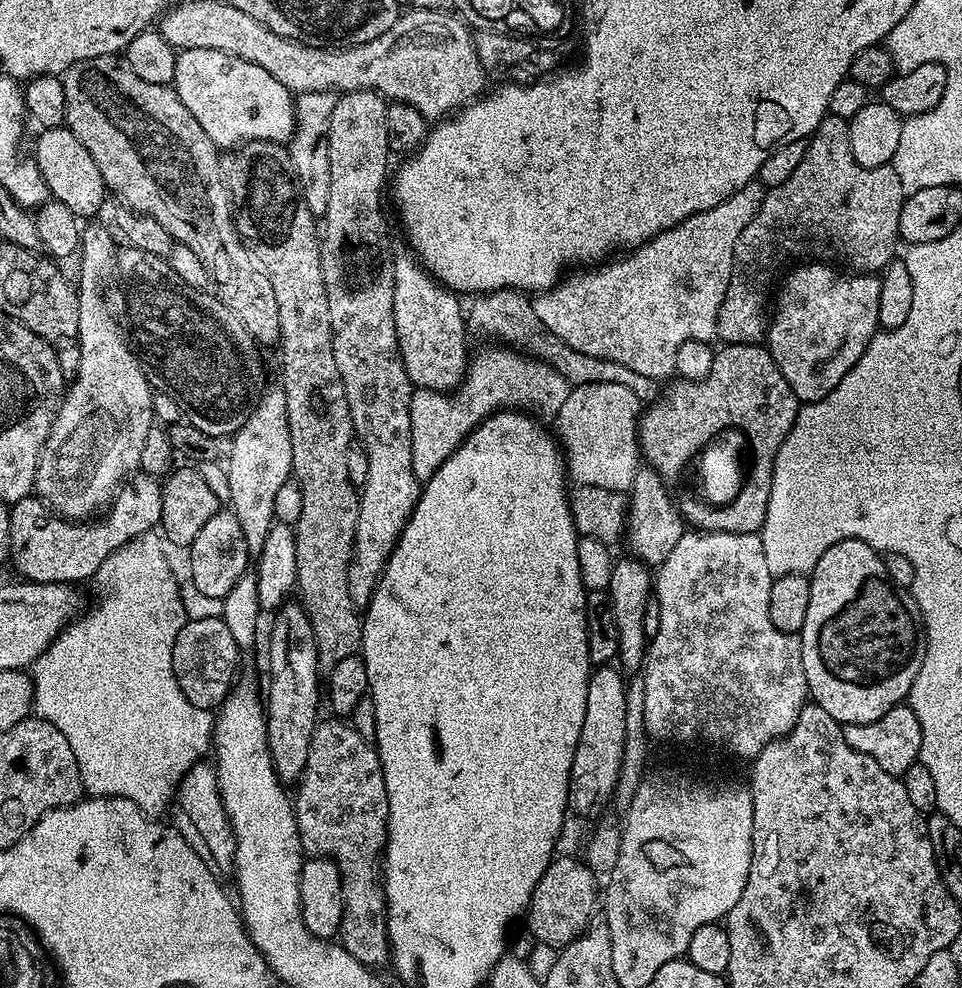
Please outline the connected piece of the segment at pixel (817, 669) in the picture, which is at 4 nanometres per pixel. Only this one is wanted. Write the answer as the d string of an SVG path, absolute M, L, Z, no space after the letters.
M843 540L826 550L822 558L818 558L816 568L810 574L812 585L810 586L810 606L806 610L806 622L798 633L800 645L802 646L802 670L806 670L806 682L808 683L808 695L830 718L834 718L840 725L861 724L862 722L874 722L886 714L896 704L903 704L907 701L910 686L914 686L914 678L922 666L924 657L924 637L922 635L922 621L920 611L914 602L911 591L907 588L900 588L886 574L884 558L876 549L861 540Z

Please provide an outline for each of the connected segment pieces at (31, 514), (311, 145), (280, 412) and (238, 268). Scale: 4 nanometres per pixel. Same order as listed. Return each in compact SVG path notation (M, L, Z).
M140 474L131 484L132 488L124 486L117 491L103 515L87 522L65 520L49 512L35 495L22 498L11 505L8 513L8 554L10 564L16 567L16 572L20 575L17 577L33 584L75 585L76 580L84 580L87 576L88 579L95 577L102 562L106 562L106 558L110 558L114 550L126 546L126 542L142 534L153 531L159 525L162 514L161 481Z
M301 92L295 97L296 131L286 147L294 162L294 174L300 183L300 193L310 214L323 218L330 202L330 158L328 157L328 127L330 114L338 99L335 92Z
M279 387L272 388L260 400L256 409L251 409L239 432L231 437L232 453L226 461L230 480L230 511L238 518L242 534L246 534L249 557L260 555L266 536L275 521L274 494L278 494L282 482L292 476L292 451L286 398Z
M119 55L80 60L63 73L62 79L66 90L66 127L78 142L82 142L82 146L86 146L86 150L90 150L90 158L94 158L94 166L98 166L98 174L102 174L105 189L124 200L125 209L154 218L170 233L175 243L190 246L190 250L198 254L214 288L216 284L221 302L233 312L231 315L241 329L255 343L257 340L260 344L275 345L280 338L280 323L270 277L256 261L247 243L236 233L232 198L224 185L218 145L206 130L202 130L202 126L198 126L198 118L186 110L175 87L138 78L138 74L130 70L127 59Z

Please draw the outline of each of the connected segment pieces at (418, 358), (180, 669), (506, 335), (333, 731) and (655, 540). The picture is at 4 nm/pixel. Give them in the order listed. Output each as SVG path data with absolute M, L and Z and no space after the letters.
M415 255L400 256L392 264L392 301L394 302L394 330L398 334L398 346L406 374L416 388L428 388L432 392L451 393L460 387L470 363L466 312L460 309L457 293L448 291L433 276L428 275Z
M198 618L187 620L178 630L178 638L174 642L172 655L172 669L174 678L194 706L209 710L219 709L232 691L234 681L237 679L236 663L242 656L241 649L237 648L230 630L226 630L223 618Z
M505 290L502 292L490 292L480 297L470 308L469 327L475 331L481 330L486 336L493 336L496 342L504 346L511 346L516 350L523 350L527 355L544 361L562 378L568 380L569 385L593 384L594 382L614 382L618 386L626 386L626 390L634 390L634 394L642 402L656 400L662 394L659 381L650 378L646 374L637 374L630 370L630 366L622 366L622 362L610 362L606 358L594 358L592 354L582 354L580 350L574 350L566 346L554 334L544 331L544 326L538 314L534 314L532 300L523 292Z
M340 718L321 719L317 723L310 754L294 792L296 825L300 831L300 847L309 857L327 858L340 871L340 885L344 895L344 913L340 919L339 943L358 958L358 962L369 966L387 965L388 928L384 924L384 889L382 887L382 864L384 843L388 840L388 799L384 771L380 765L380 753L373 742L367 741L353 728L351 723Z
M642 466L636 471L636 477L630 489L628 501L628 518L626 521L626 541L635 559L649 566L659 566L670 558L678 538L686 531L686 521L680 514L677 501L668 493L665 477L657 474L655 468Z

